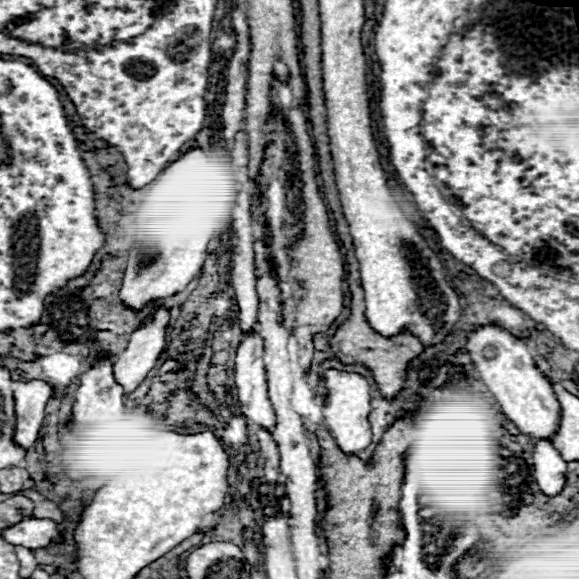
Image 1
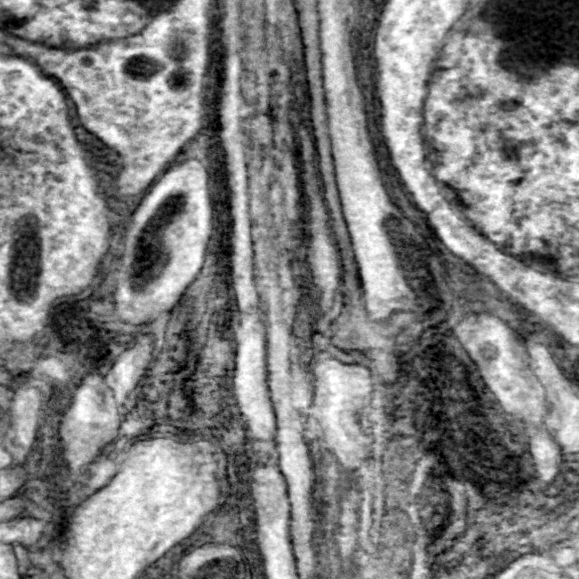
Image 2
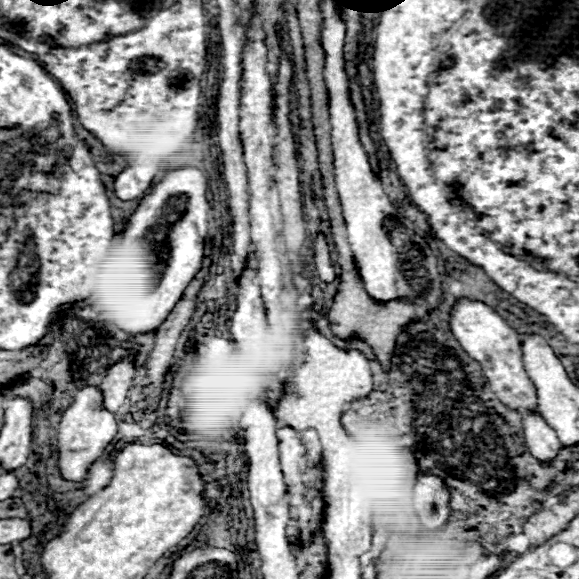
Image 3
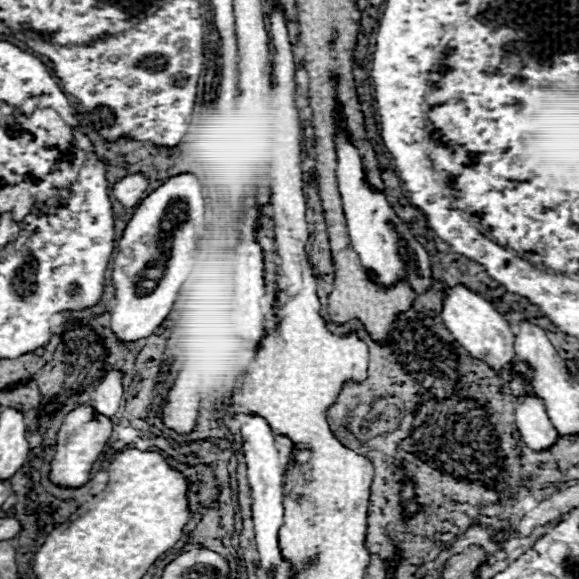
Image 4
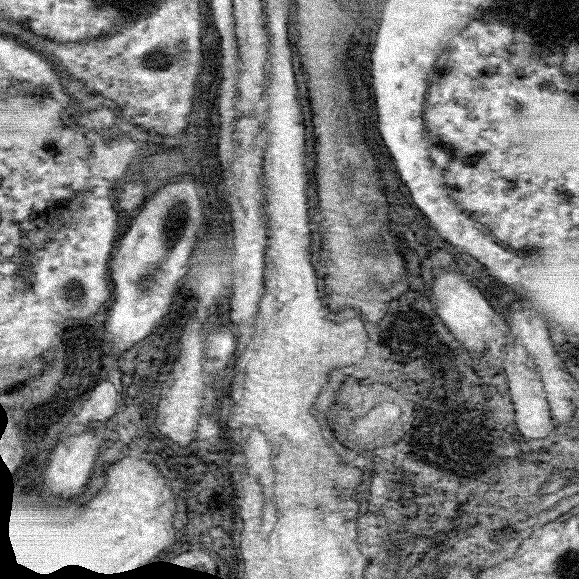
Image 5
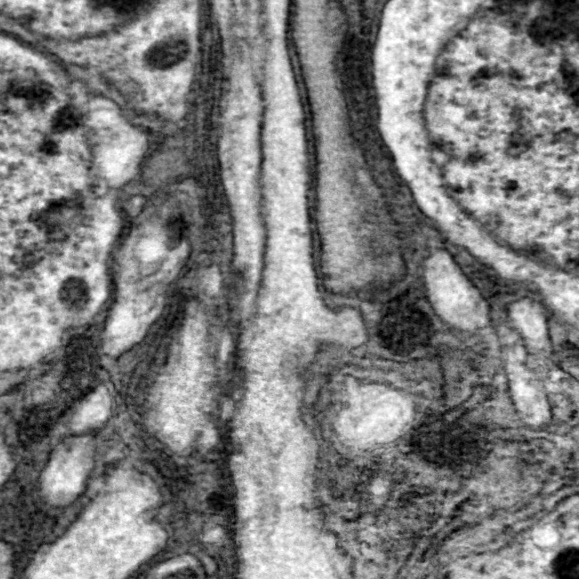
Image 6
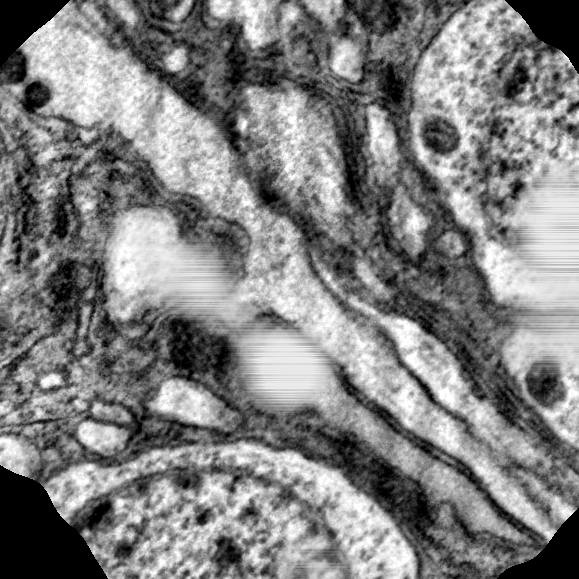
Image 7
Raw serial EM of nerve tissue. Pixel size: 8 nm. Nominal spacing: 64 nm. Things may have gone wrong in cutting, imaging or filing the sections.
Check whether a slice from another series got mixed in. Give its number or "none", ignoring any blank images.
none

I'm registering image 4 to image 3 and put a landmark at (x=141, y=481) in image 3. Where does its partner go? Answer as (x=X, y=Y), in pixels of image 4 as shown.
(x=141, y=481)

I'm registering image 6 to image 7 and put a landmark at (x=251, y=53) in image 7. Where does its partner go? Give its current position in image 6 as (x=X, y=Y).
(x=153, y=486)

